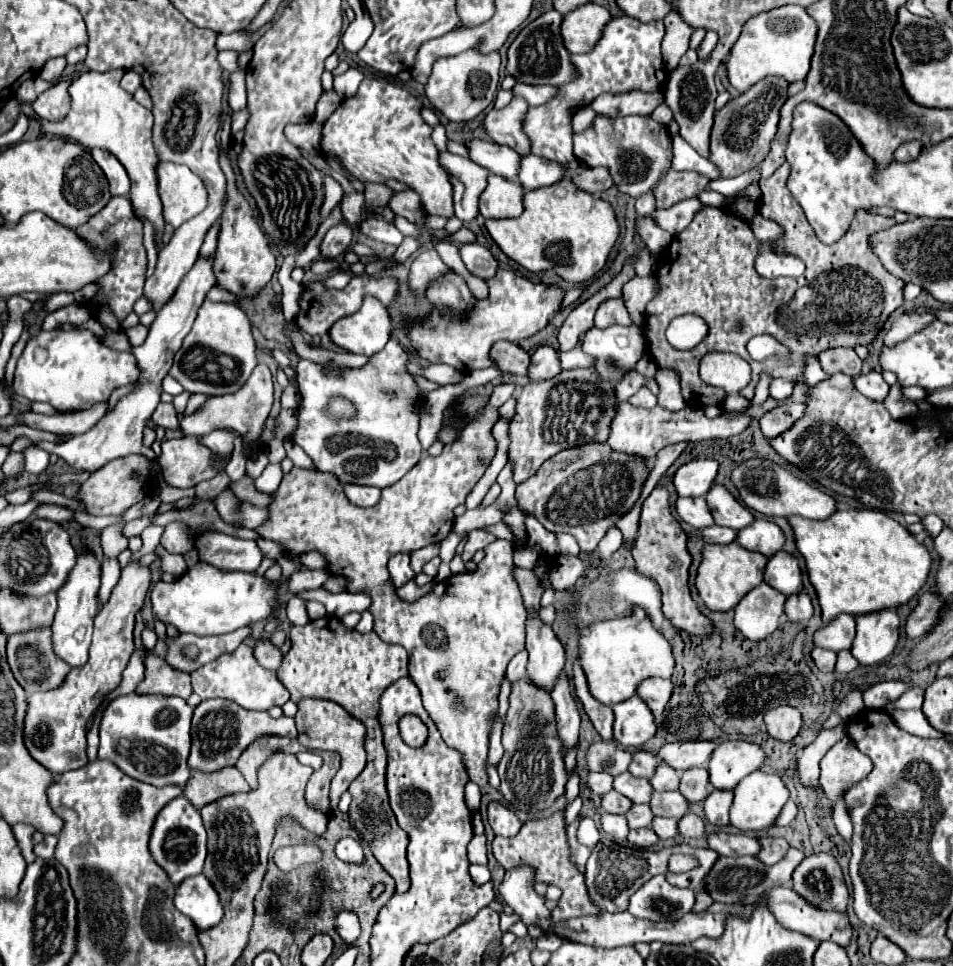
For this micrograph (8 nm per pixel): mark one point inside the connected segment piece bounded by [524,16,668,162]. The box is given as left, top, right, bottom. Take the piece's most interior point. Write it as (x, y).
(628, 56)

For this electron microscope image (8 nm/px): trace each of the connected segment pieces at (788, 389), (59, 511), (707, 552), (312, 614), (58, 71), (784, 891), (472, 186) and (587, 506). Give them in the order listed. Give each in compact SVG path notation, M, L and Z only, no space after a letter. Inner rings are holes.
M774 380L770 384L770 398L774 398L776 402L786 402L790 396L792 396L792 382Z
M42 504L34 510L34 516L36 518L48 518L48 520L54 520L54 522L64 522L64 520L72 518L72 512L68 508L56 506L56 504Z
M736 542L704 544L702 562L696 574L696 590L704 600L706 608L720 610L720 612L732 610L742 600L744 594L748 594L752 588L756 588L762 582L764 564L766 564L766 556L762 556L760 552L746 550Z
M306 602L306 612L308 612L308 618L310 620L316 620L316 618L322 618L324 614L326 614L326 608L324 608L324 604L322 602Z
M64 56L54 58L44 65L38 75L41 79L46 81L57 80L63 74L66 65L66 59Z
M778 886L770 892L770 910L774 912L776 920L790 928L790 930L796 930L796 932L802 932L802 934L808 934L816 940L832 940L840 946L848 946L850 940L852 940L852 924L850 924L850 918L846 912L822 912L822 908L812 908L812 904L808 900L802 900L802 896L798 896L798 892L794 892L792 888L788 886Z
M440 152L438 156L453 186L454 216L462 222L474 220L478 216L478 196L486 188L488 170L450 152Z
M584 444L558 452L526 482L518 484L518 506L536 516L550 532L568 532L582 550L594 550L606 530L632 508L652 462L612 452L608 444Z

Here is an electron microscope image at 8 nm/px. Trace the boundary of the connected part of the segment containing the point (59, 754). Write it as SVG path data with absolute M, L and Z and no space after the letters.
M138 562L130 564L128 568L122 568L122 576L112 590L106 608L94 620L94 636L86 668L72 668L64 684L56 690L36 692L28 696L28 710L24 720L26 750L52 774L64 774L68 770L86 766L86 722L100 706L102 698L122 680L122 670L126 668L128 658L134 650L134 614L142 608L148 588L148 568L138 566Z

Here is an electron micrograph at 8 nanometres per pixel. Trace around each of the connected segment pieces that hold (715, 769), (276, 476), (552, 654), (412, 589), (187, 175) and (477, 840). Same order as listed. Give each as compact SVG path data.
M726 740L718 744L710 756L710 782L718 790L734 790L734 786L744 776L758 770L762 762L764 752L760 746L744 740Z
M268 464L266 470L262 472L260 478L254 480L254 486L258 492L264 492L264 494L274 494L278 490L282 482L282 470L280 470L280 464Z
M538 616L526 620L526 650L530 654L528 680L550 694L564 672L564 648L552 628L544 626Z
M408 582L404 588L399 588L396 590L397 595L404 599L406 602L414 602L418 598L422 598L423 595L430 592L433 588L433 582L424 586L424 588L416 588L414 582Z
M158 164L158 194L164 206L164 220L174 228L206 208L206 188L202 180L180 164Z
M484 834L474 835L467 846L467 857L472 864L487 865L487 839Z

